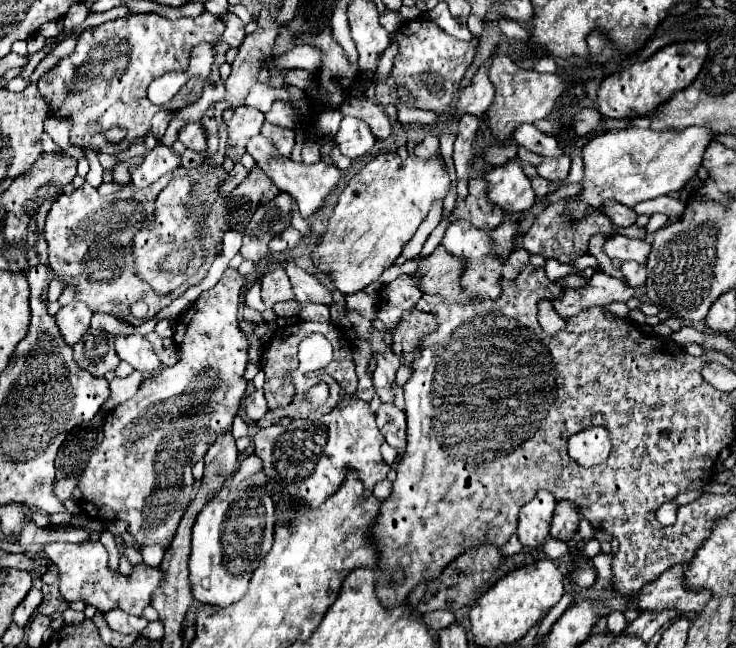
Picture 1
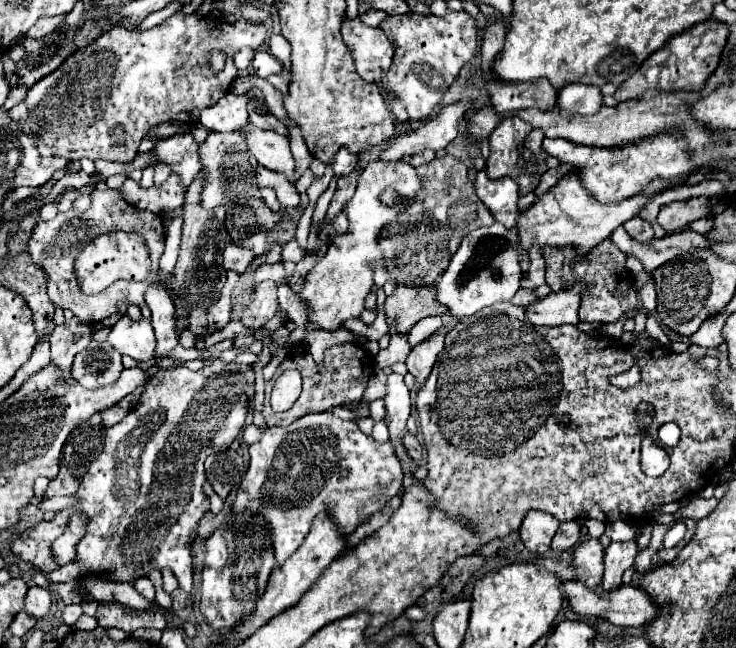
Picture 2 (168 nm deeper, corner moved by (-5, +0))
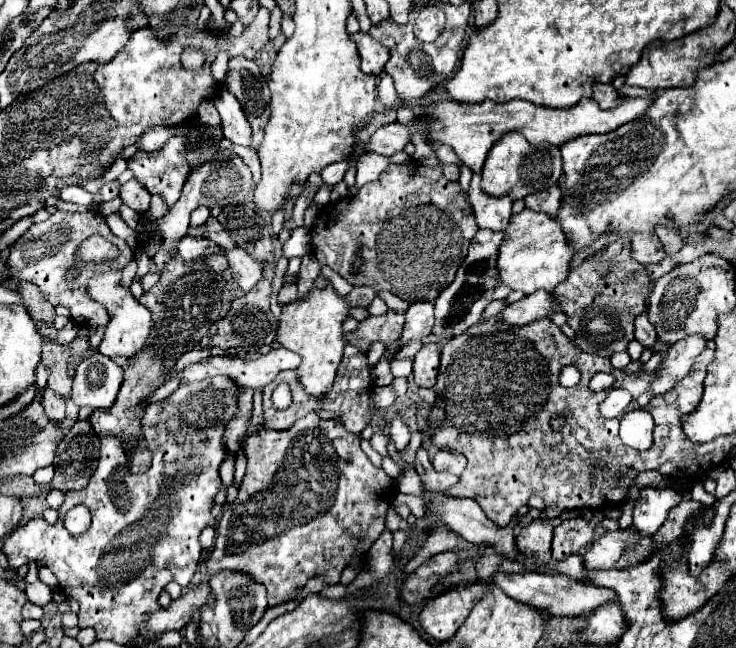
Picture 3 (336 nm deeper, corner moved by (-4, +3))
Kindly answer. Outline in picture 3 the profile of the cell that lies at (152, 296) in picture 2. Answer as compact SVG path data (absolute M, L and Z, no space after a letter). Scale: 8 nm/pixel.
M173 136L157 152L137 152L127 164L133 178L143 184L149 194L159 194L169 206L179 200L181 188L189 176L189 166L185 160L185 140Z

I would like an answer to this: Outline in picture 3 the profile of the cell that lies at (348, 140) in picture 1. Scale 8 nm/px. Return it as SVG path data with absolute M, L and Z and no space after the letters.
M333 162L333 164L329 164L329 166L321 172L321 178L323 178L325 184L335 186L335 184L339 184L339 182L343 180L347 168L349 168L347 162Z

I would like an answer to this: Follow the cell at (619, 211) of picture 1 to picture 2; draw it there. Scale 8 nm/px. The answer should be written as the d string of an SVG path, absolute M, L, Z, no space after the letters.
M640 217L628 219L628 221L624 223L624 229L626 229L634 239L638 239L638 241L642 241L642 243L646 243L646 241L650 241L650 239L654 237L652 225L646 223L646 221L640 219Z

